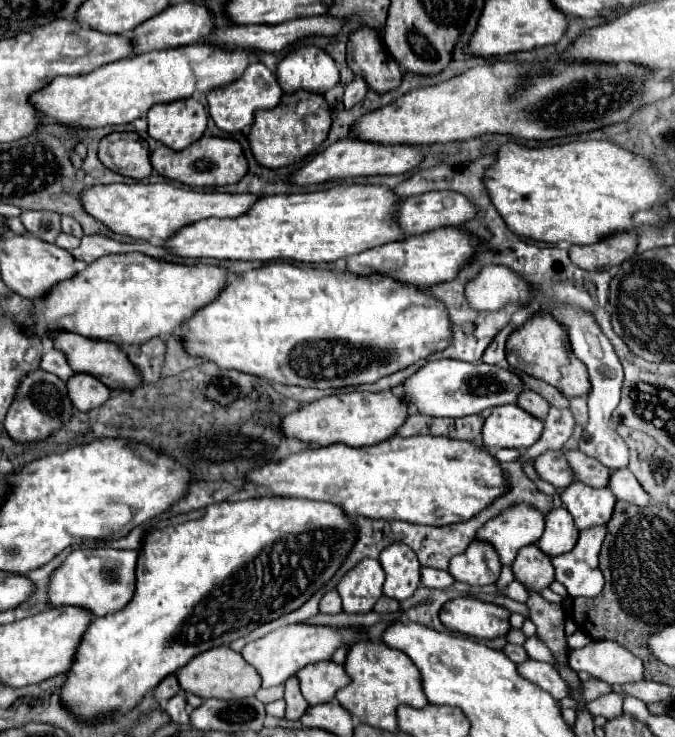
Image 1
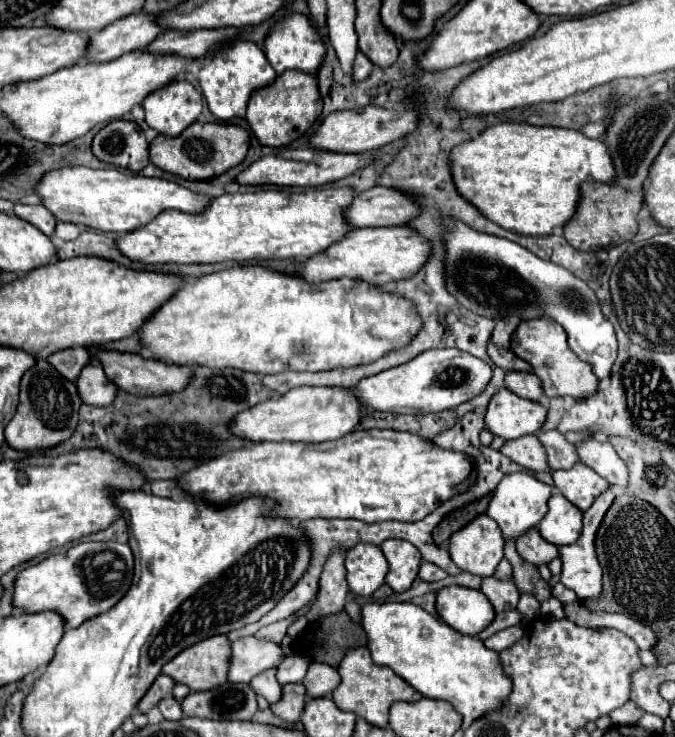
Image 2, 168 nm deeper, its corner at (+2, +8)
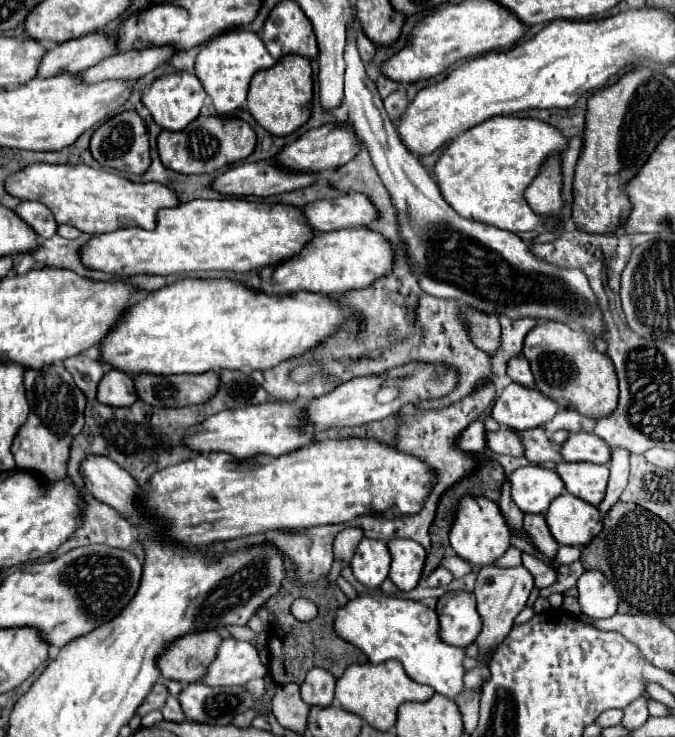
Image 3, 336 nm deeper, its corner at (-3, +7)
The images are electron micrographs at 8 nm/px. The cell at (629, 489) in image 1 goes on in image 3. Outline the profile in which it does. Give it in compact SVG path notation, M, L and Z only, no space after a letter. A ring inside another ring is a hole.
M571 433L561 445L563 461L589 461L589 463L609 463L611 449L597 435L591 433Z

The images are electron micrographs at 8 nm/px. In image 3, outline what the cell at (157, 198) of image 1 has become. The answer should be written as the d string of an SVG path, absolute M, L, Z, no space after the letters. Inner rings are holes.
M33 163L5 179L5 191L19 201L39 201L47 205L57 223L67 223L83 233L107 233L121 227L155 227L155 215L163 207L179 205L177 195L161 183L133 183L105 169L87 165Z

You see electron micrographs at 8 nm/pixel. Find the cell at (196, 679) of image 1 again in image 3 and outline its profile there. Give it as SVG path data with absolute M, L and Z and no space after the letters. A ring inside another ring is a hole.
M217 631L187 633L165 647L157 657L157 667L165 679L195 683L205 675L209 663L215 659L219 643L221 635Z

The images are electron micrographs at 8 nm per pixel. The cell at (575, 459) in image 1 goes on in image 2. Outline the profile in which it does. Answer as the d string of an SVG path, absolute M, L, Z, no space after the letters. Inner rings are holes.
M548 430L548 432L540 432L538 438L548 452L548 464L552 470L568 470L580 462L576 446L568 442L562 432Z

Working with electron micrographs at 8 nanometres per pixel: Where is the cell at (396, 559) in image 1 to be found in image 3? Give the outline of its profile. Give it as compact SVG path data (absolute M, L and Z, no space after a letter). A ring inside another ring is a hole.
M391 539L387 545L393 557L389 579L401 591L411 591L421 579L425 555L427 555L425 549L411 539Z

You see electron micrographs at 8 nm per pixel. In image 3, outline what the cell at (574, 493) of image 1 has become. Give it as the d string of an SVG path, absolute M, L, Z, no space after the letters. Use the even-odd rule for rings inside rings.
M559 463L557 473L565 483L565 489L575 497L591 505L599 505L605 497L605 487L609 479L607 465L595 463Z

